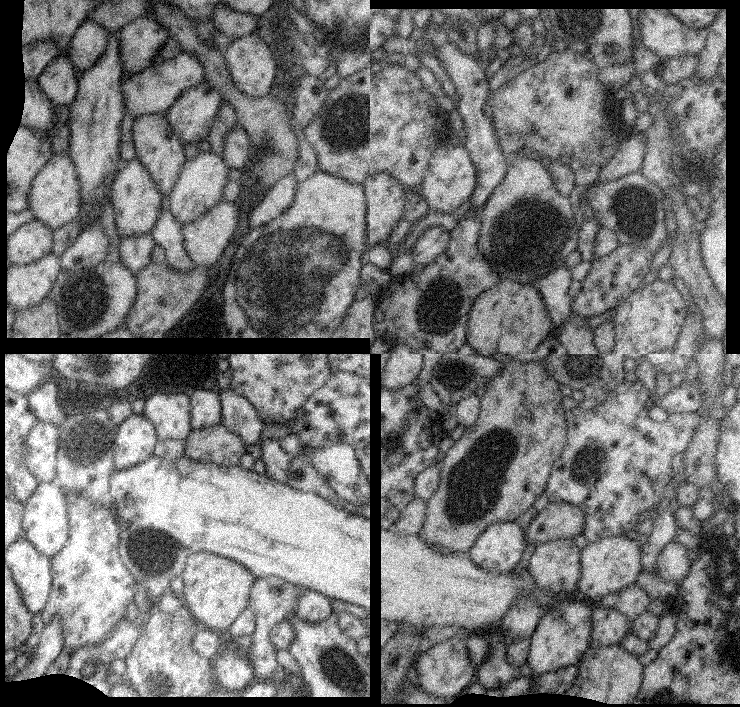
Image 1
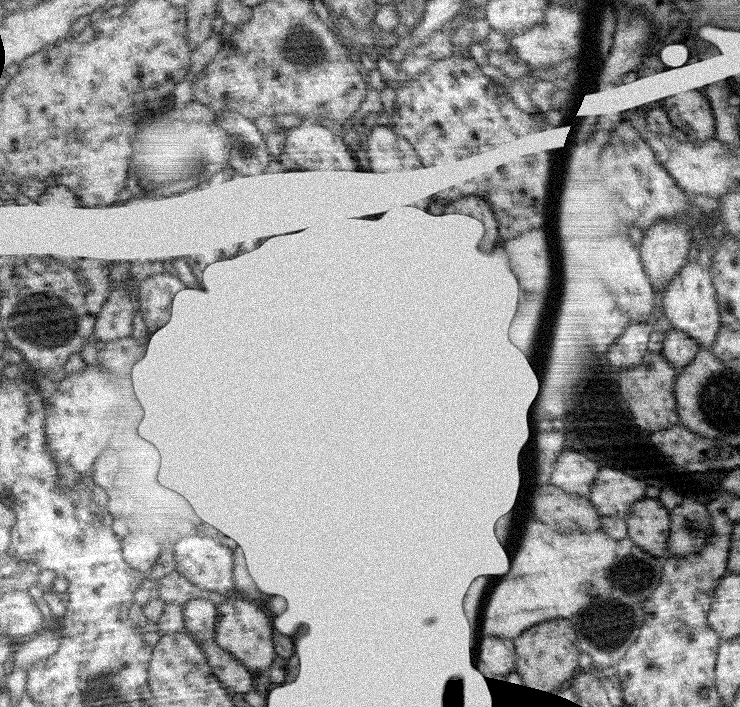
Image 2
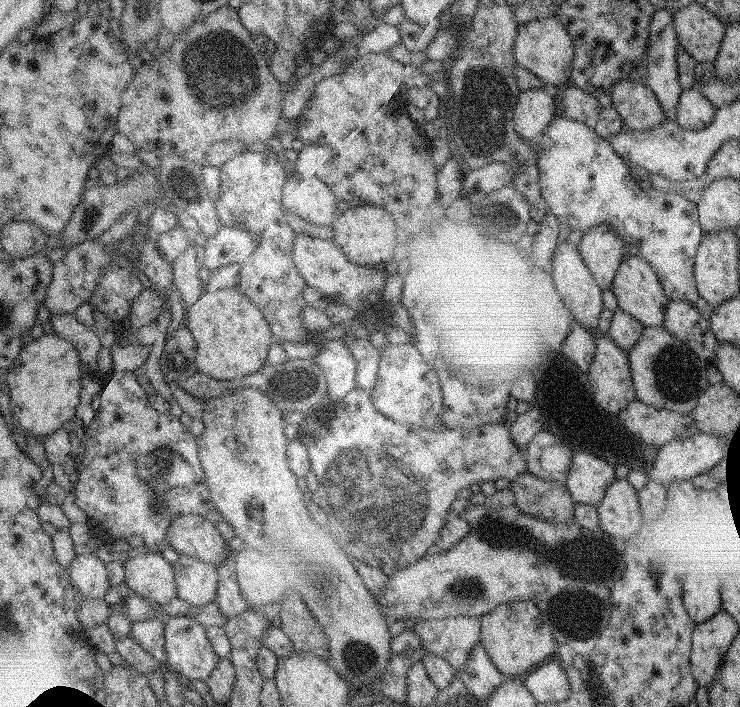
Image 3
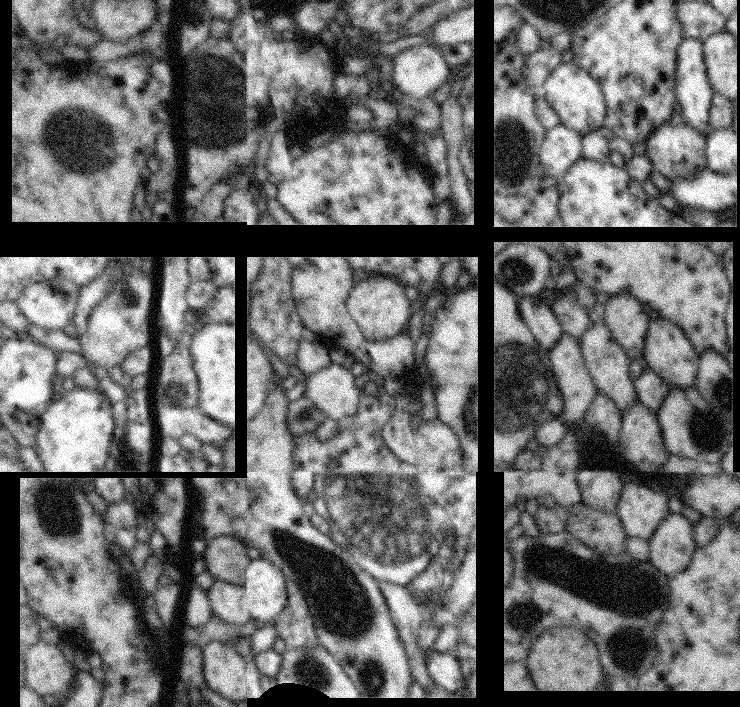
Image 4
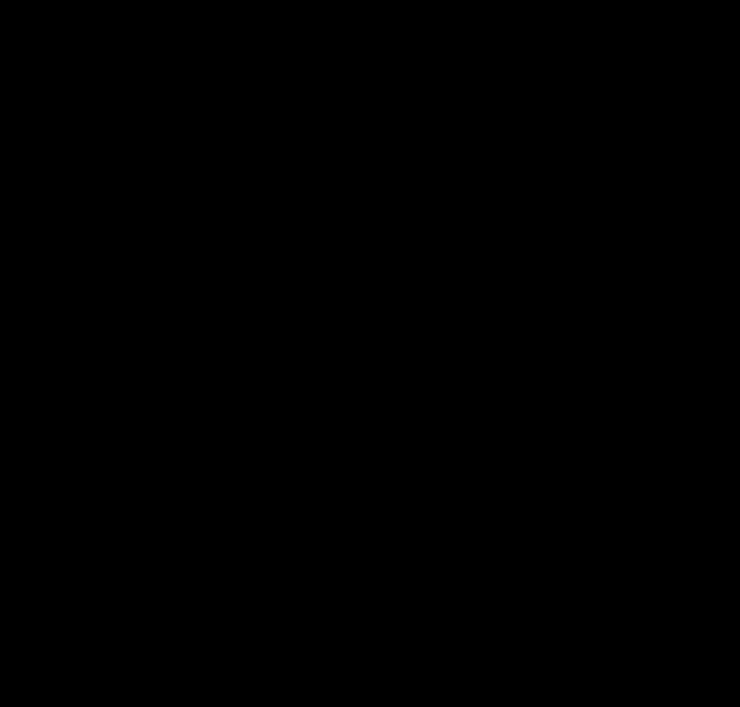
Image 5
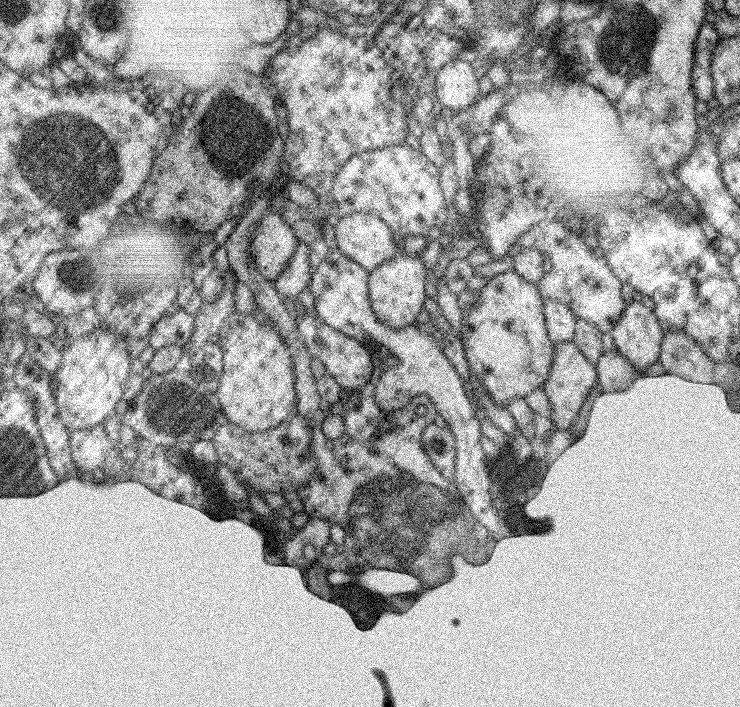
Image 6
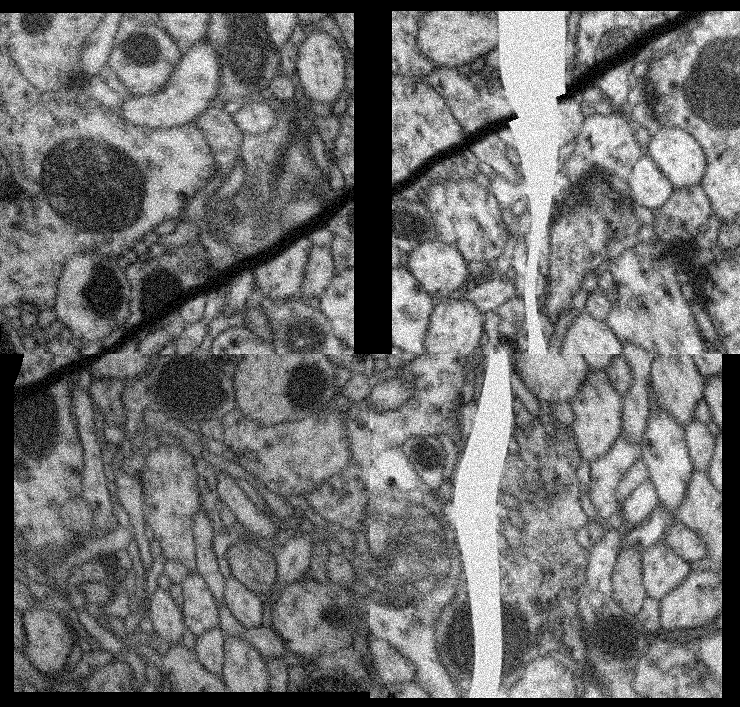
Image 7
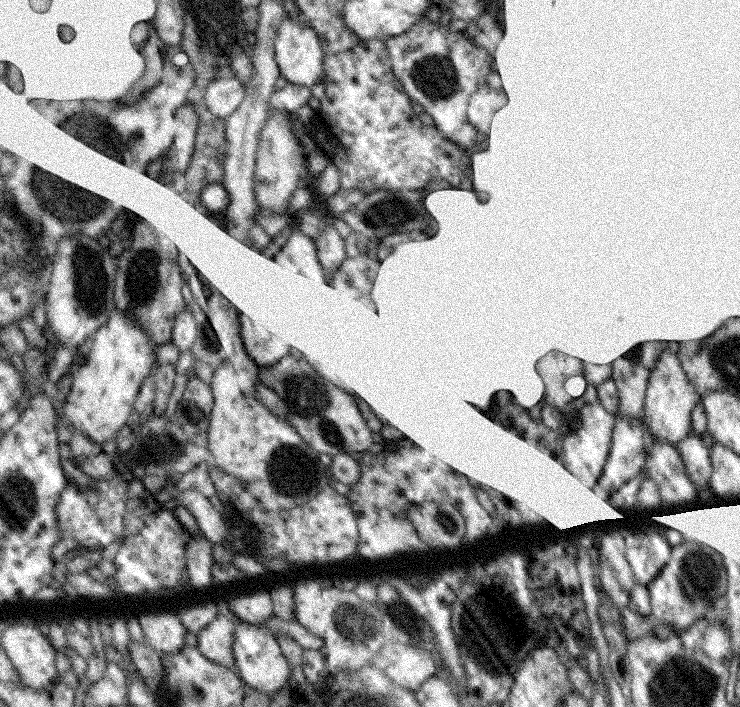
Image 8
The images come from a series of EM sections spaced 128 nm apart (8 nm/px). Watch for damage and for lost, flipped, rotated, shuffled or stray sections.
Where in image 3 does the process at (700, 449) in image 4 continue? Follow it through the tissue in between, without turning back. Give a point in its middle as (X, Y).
(667, 374)

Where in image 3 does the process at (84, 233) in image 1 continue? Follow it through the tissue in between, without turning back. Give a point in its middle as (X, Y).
(682, 320)

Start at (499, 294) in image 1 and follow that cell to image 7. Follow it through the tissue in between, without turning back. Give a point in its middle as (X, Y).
(281, 379)

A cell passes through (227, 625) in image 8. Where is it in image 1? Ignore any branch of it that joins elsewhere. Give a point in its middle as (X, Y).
(609, 628)

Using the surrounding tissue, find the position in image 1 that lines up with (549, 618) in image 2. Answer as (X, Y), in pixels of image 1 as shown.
(218, 555)

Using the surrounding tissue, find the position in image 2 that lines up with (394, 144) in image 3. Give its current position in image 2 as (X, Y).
(493, 133)

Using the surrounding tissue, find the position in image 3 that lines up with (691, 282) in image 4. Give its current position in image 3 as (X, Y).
(664, 235)

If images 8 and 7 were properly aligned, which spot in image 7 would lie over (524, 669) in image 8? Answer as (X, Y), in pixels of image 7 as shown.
(525, 677)

